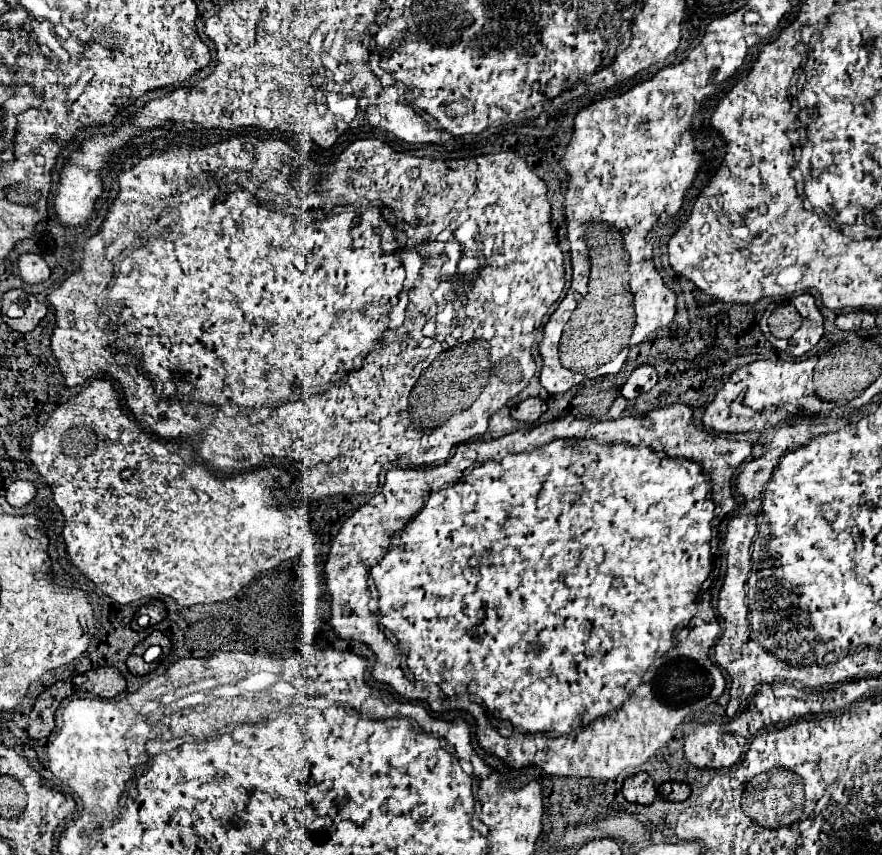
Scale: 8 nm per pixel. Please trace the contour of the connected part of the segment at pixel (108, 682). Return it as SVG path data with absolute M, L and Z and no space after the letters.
M97 667L85 673L85 679L79 683L79 691L91 691L93 695L111 699L125 691L125 677L115 667Z

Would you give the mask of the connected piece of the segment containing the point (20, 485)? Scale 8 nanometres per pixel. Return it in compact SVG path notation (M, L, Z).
M15 481L5 489L5 499L13 507L25 507L35 497L35 485L29 481Z

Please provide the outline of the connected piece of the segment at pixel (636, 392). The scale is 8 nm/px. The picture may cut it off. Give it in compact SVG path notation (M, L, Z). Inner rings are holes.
M645 363L645 365L639 365L633 369L633 373L629 375L621 393L625 399L635 399L635 397L651 391L655 385L657 385L657 371L653 365Z

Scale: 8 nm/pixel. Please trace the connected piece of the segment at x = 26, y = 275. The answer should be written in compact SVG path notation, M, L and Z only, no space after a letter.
M31 253L21 255L17 265L19 265L19 275L21 275L21 279L23 279L25 283L37 285L37 283L47 281L49 275L51 275L47 263L45 263L39 255L31 255Z

